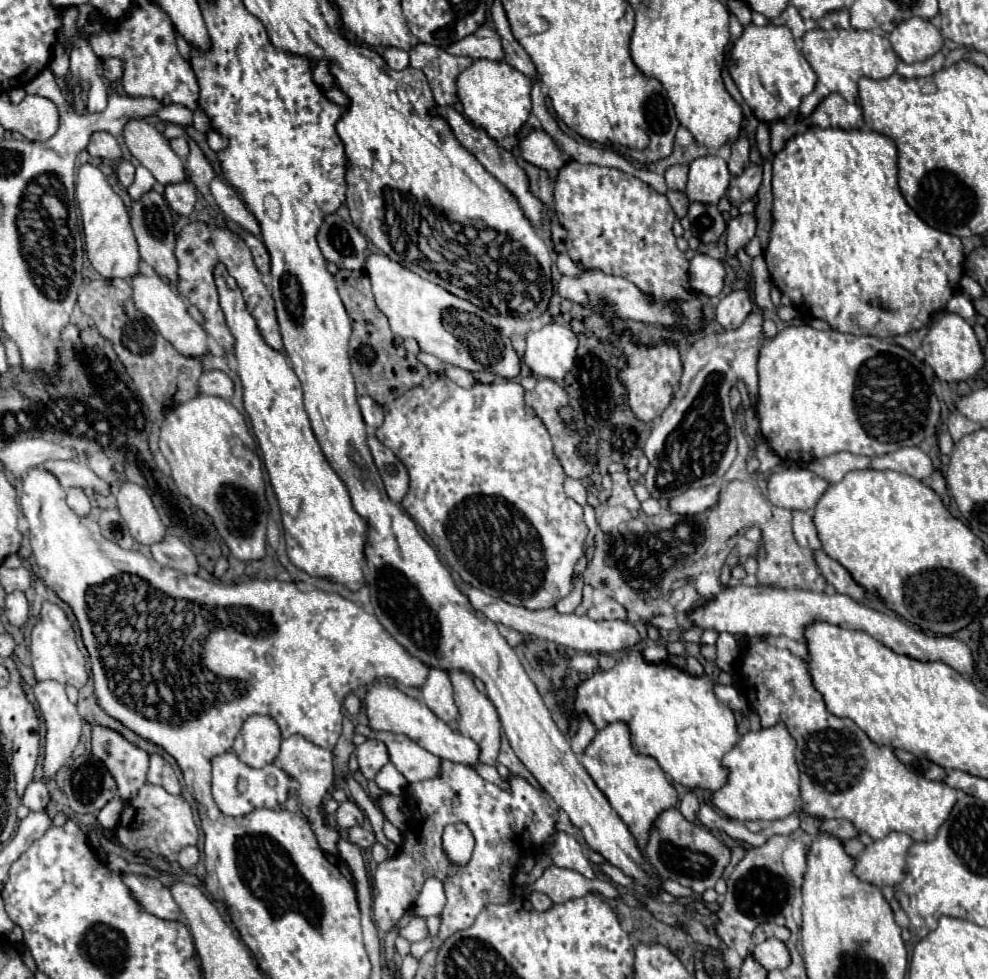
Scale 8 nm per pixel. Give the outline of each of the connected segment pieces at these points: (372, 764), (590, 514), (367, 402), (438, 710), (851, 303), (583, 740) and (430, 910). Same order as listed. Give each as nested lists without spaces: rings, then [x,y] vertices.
[[[366,740],[364,744],[356,747],[356,758],[358,758],[358,766],[364,778],[372,780],[378,774],[378,770],[384,764],[388,764],[388,750],[378,740]]]
[[[586,504],[583,506],[584,511],[584,521],[589,529],[588,536],[586,538],[586,544],[584,544],[584,550],[588,548],[588,546],[592,546],[594,543],[595,532],[597,531],[598,525],[596,525],[596,516],[595,509]]]
[[[358,396],[358,406],[360,406],[360,412],[364,416],[364,422],[370,428],[378,428],[382,424],[382,420],[384,420],[382,406],[378,402],[374,402],[370,396]]]
[[[436,668],[430,670],[428,680],[422,686],[422,700],[440,720],[452,722],[458,718],[458,708],[452,700],[452,684],[446,672],[440,672]]]
[[[808,128],[802,134],[792,136],[786,146],[774,156],[772,162],[772,228],[770,228],[770,242],[764,252],[772,282],[778,286],[782,294],[792,298],[794,306],[800,312],[806,312],[814,318],[820,318],[828,322],[832,328],[840,332],[848,332],[854,336],[876,336],[882,340],[888,340],[896,334],[906,334],[910,330],[922,328],[932,316],[936,316],[938,310],[946,306],[950,296],[958,290],[960,278],[962,278],[962,264],[964,264],[964,250],[958,236],[940,232],[936,228],[930,228],[924,224],[914,210],[906,204],[906,200],[900,194],[898,182],[896,182],[896,144],[870,128],[862,130],[842,130],[842,128]]]
[[[588,718],[580,720],[580,728],[578,732],[570,738],[570,746],[576,754],[584,754],[584,748],[592,742],[592,738],[596,736],[596,728],[592,726],[592,722]]]
[[[428,878],[418,894],[418,900],[412,908],[412,912],[416,916],[438,916],[444,908],[444,902],[446,902],[446,896],[444,896],[444,888],[442,888],[442,882],[438,878]]]

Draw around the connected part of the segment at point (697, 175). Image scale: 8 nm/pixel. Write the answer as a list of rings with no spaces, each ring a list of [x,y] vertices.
[[[720,156],[698,158],[690,164],[686,196],[690,202],[718,204],[728,188],[730,178],[732,176],[728,172],[728,166]]]

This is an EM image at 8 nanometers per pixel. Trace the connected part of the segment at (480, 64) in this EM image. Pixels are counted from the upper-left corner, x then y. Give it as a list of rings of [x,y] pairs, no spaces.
[[[474,60],[456,80],[458,100],[464,106],[466,118],[484,128],[494,140],[504,140],[506,136],[518,134],[518,130],[528,122],[530,116],[530,88],[532,82],[522,72],[516,72],[508,62],[500,60]]]

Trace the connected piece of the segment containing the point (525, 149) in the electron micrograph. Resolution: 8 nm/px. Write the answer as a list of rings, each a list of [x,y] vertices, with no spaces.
[[[534,130],[526,138],[522,138],[520,150],[528,162],[548,170],[552,178],[556,178],[558,170],[562,168],[560,148],[544,130]]]

